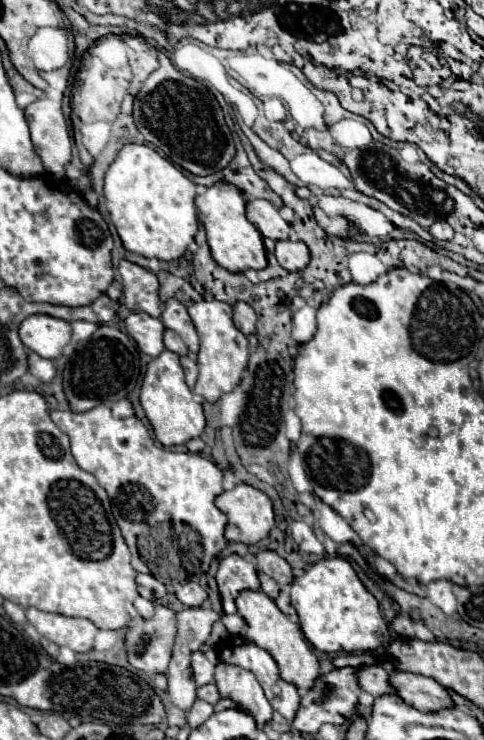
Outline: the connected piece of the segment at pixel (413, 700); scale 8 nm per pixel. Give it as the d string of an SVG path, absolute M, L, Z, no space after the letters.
M391 671L391 683L397 689L397 695L413 705L419 711L441 711L441 709L451 709L455 707L449 691L437 683L435 679L415 675L415 673L405 673L405 671Z

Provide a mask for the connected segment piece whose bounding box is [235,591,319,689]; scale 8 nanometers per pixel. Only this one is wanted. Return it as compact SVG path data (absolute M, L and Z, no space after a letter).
M241 591L239 597L235 599L239 615L247 621L247 637L259 645L261 649L269 651L273 655L273 659L279 665L279 675L293 683L295 687L305 687L309 689L313 685L313 681L319 677L319 661L313 653L313 647L309 645L309 641L305 639L301 627L293 621L289 621L289 617L275 605L273 599L269 599L263 591Z

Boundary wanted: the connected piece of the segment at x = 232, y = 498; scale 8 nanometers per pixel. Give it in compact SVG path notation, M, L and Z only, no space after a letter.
M247 483L237 485L233 491L221 493L215 499L215 505L227 515L227 541L253 545L265 539L275 527L271 499Z

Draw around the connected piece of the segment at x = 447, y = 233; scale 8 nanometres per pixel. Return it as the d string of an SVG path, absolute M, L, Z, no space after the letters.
M437 221L429 227L429 233L433 235L435 241L449 241L453 237L453 227L449 227L449 223Z

